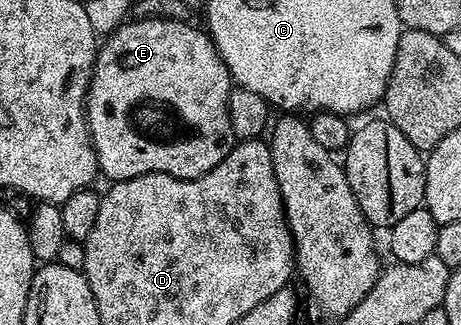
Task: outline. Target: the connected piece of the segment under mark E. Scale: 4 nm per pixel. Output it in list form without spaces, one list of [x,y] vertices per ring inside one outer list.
[[[138,19],[120,24],[111,35],[102,41],[95,58],[95,71],[91,73],[91,85],[87,91],[85,107],[87,109],[87,129],[91,135],[91,145],[97,154],[99,171],[104,177],[107,175],[108,181],[111,182],[137,178],[141,174],[149,174],[150,172],[164,172],[182,180],[196,180],[201,174],[213,170],[213,166],[217,166],[217,162],[221,162],[221,158],[225,158],[225,154],[229,154],[229,150],[236,143],[227,109],[233,87],[231,72],[219,57],[219,52],[215,49],[210,35],[202,27],[199,27],[200,29],[194,28],[194,23],[182,20]]]

